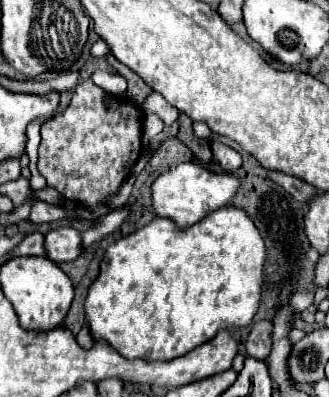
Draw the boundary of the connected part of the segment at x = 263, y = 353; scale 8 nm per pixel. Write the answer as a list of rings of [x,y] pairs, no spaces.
[[[262,320],[258,324],[254,324],[248,340],[246,340],[246,352],[252,358],[264,360],[272,350],[272,322],[270,320]]]

